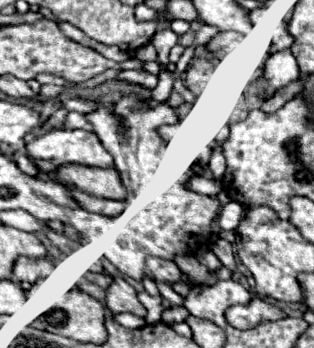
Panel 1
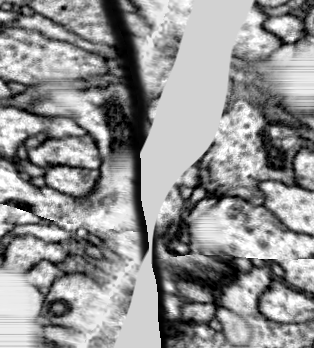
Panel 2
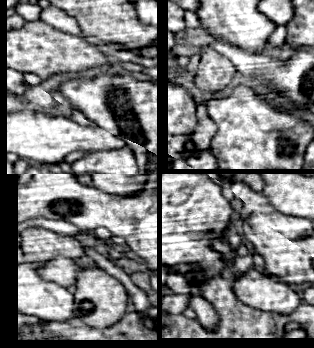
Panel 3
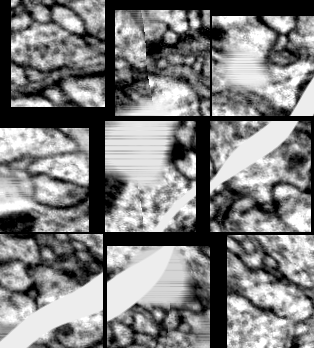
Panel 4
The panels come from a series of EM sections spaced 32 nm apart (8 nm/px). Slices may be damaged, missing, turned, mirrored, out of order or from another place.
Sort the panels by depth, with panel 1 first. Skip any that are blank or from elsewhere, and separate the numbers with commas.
1, 2, 3, 4

